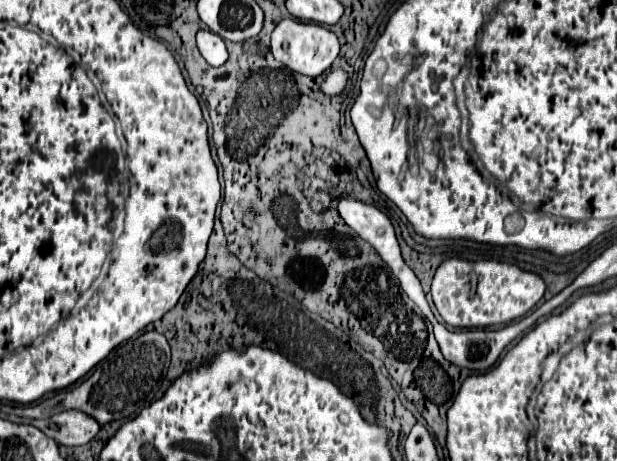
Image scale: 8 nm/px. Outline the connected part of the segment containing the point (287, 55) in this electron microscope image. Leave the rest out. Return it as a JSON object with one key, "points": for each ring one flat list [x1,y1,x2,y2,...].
{"points":[[282,19,276,25,274,33,272,33,270,51,276,57,276,61,284,63,294,73,318,77,324,71,328,71,330,65,334,63,334,59,338,57,340,43,338,43,338,37,328,27,324,27,324,25,304,23,304,21,296,21,296,19]]}

